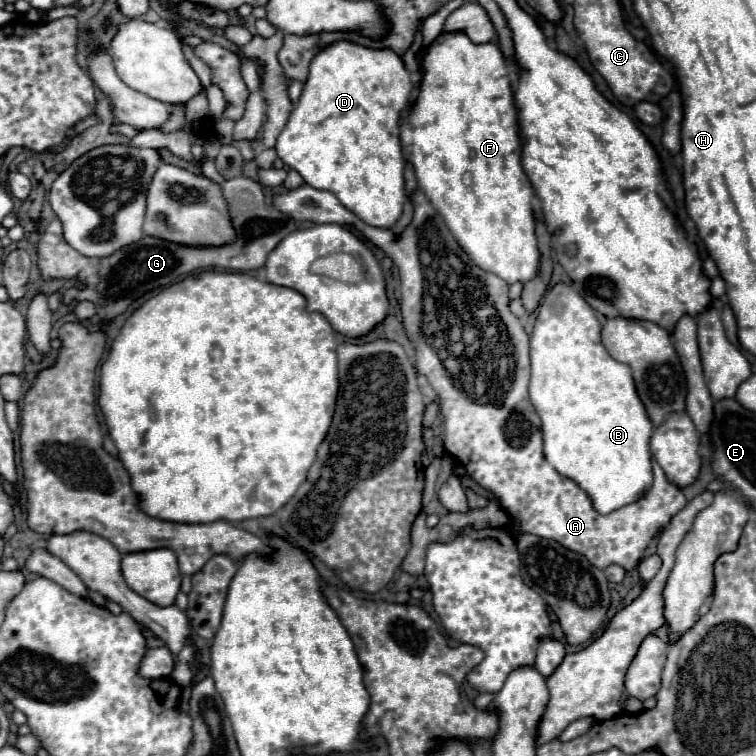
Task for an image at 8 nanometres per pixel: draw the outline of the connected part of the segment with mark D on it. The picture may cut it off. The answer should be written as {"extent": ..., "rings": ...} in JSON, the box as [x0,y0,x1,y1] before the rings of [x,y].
{"extent":[275,41,411,227],"rings":[[[335,41],[319,49],[313,57],[303,93],[277,137],[275,151],[285,165],[301,173],[307,185],[331,191],[365,223],[375,227],[393,227],[405,203],[405,161],[399,143],[399,121],[401,113],[409,105],[411,89],[411,73],[393,49],[367,49],[353,41]]]}

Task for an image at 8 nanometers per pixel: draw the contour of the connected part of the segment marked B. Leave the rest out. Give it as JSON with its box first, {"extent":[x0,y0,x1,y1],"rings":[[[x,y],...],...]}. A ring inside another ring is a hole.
{"extent":[529,283,653,513],"rings":[[[557,283],[539,305],[531,333],[529,397],[541,419],[545,459],[563,477],[573,479],[593,501],[599,513],[611,513],[637,501],[653,483],[649,439],[653,425],[637,397],[631,367],[615,361],[601,343],[601,323],[595,311],[571,285]]]}

